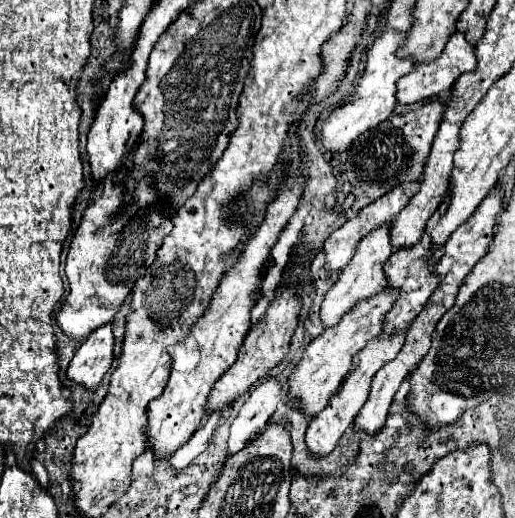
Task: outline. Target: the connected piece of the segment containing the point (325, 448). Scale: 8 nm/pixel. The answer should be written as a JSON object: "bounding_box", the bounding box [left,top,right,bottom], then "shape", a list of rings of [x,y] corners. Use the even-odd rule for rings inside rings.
{"bounding_box":[306,333,406,459],"shape":[[[396,333],[396,337],[392,337],[392,341],[384,341],[384,337],[376,337],[372,341],[368,341],[368,345],[354,357],[354,365],[352,369],[348,371],[344,383],[340,385],[340,389],[330,397],[326,409],[322,413],[318,413],[310,423],[308,423],[308,429],[306,429],[306,447],[310,451],[310,455],[314,459],[320,459],[320,457],[326,457],[328,453],[334,451],[334,447],[338,445],[340,437],[346,433],[346,429],[352,425],[356,413],[362,409],[362,405],[366,403],[368,399],[368,393],[370,393],[370,383],[372,383],[372,377],[388,363],[392,361],[398,351],[400,351],[400,345],[404,343],[404,335],[406,333]]]}

